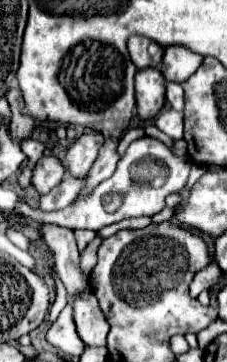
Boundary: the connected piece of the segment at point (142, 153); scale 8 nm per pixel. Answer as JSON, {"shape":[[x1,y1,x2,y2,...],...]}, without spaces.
{"shape":[[142,137,136,139,128,151,120,157,118,167,114,175,108,179,108,183,100,183,94,193,90,193,82,201,74,201,70,207,60,209,60,211,42,211,42,209,32,209,24,201,16,205,16,213,20,213,26,219,34,219,38,223,54,223,60,227,70,227,70,229,92,229,100,231,102,227,110,223,118,223,126,217,152,217,154,213,162,211,166,207,164,199,170,193,182,191,188,183,192,161,190,157,176,157,162,141,152,139,152,137]]}

